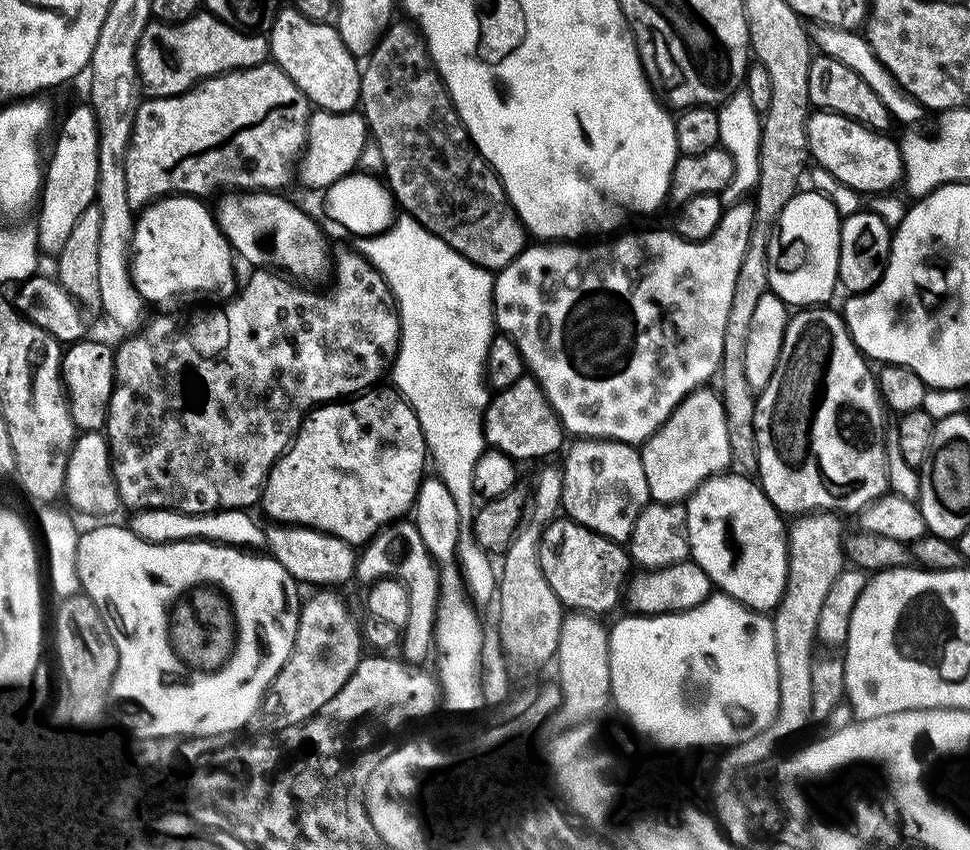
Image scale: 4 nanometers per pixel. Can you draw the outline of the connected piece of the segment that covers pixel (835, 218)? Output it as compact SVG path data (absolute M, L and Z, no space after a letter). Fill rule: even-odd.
M804 190L797 191L796 194L786 202L785 208L781 210L780 216L776 220L774 239L768 247L768 288L775 296L782 298L785 304L795 306L797 309L827 305L829 303L828 299L832 296L832 291L838 288L838 277L840 274L840 221L842 219L840 211L836 209L834 202L830 202L830 198L826 198L815 190L807 191L808 192L804 192Z

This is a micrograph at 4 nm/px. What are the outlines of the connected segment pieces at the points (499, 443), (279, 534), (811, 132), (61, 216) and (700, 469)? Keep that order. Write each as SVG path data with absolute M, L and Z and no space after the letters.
M528 374L491 397L485 408L484 437L493 449L504 452L520 462L540 460L551 452L559 453L566 444L566 433L560 425L560 419L539 384Z
M301 524L267 525L269 528L262 532L262 540L268 543L267 551L272 559L277 560L287 572L301 585L316 584L319 580L329 580L329 585L340 586L350 581L356 574L358 552L353 545L347 544L342 538L320 532L316 528L304 528Z
M816 110L809 115L805 126L808 155L815 167L824 168L838 182L850 186L855 192L888 192L904 179L904 163L900 158L900 146L883 131L876 131L842 113Z
M83 102L77 108L72 108L64 116L60 124L60 133L56 136L56 145L52 148L52 157L47 157L46 167L42 172L42 183L38 197L38 209L40 213L36 216L36 242L41 253L59 254L62 246L70 239L74 225L78 223L78 217L82 210L93 207L96 202L96 191L98 190L98 122L92 109L91 103Z
M697 390L691 392L685 400L673 410L667 422L645 440L640 448L642 470L646 470L646 486L648 495L659 504L674 504L687 501L693 490L711 476L721 475L724 468L733 463L730 436L727 434L727 416L724 413L723 399L715 392Z

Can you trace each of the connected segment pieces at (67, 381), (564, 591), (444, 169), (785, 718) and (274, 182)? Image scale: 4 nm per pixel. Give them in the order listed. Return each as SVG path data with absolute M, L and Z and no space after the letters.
M76 340L63 349L60 375L64 377L64 391L68 394L70 414L77 429L81 433L101 431L108 422L108 403L112 397L114 381L117 379L113 349L108 349L100 340Z
M557 518L544 525L544 533L540 535L539 554L542 574L546 574L546 582L550 582L550 590L558 594L565 609L601 614L600 612L610 611L625 595L626 585L630 580L630 573L628 574L630 557L623 543L606 538L573 520Z
M393 22L388 25L384 37L376 43L376 49L363 61L360 74L360 103L358 108L363 113L364 120L368 125L371 143L376 144L378 150L382 150L383 179L392 192L393 200L403 211L404 208L408 211L405 213L411 219L417 220L426 230L430 230L430 234L442 238L442 242L446 242L446 246L450 246L455 252L462 254L462 258L466 258L470 262L474 262L479 268L485 268L486 271L495 274L502 271L510 262L514 262L514 258L518 258L518 254L524 251L530 240L529 233L526 231L523 222L518 218L518 214L504 189L504 183L500 181L498 174L489 166L486 158L478 151L475 142L470 138L470 134L450 98L448 88L444 85L443 78L436 73L436 67L432 65L432 59L428 56L428 47L424 45L424 35L420 33L420 29L416 27L415 23L403 23Z
M832 512L803 513L787 529L788 572L783 597L772 614L775 662L778 663L779 725L802 728L812 710L811 679L818 617L834 580L845 569L841 517Z
M265 62L253 68L239 68L233 72L223 72L220 76L210 76L207 80L202 80L199 84L194 85L188 92L182 93L181 96L152 96L141 99L140 105L136 107L130 146L126 150L126 198L130 198L130 206L134 210L143 210L161 196L179 194L209 198L208 196L214 195L213 197L215 197L225 190L259 190L279 193L291 180L294 180L298 161L305 151L309 115L310 105L302 94L302 90L298 90L298 86L294 86L292 79L271 62Z

